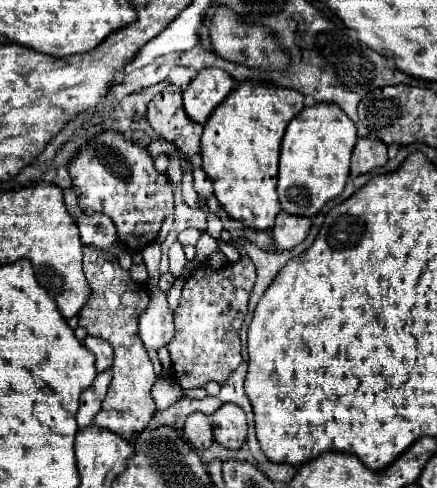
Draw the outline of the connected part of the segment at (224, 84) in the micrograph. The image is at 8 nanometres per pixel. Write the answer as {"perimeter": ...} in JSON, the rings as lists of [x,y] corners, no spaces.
{"perimeter":[[[203,68],[183,90],[183,108],[187,116],[199,124],[205,124],[233,86],[235,80],[221,68]]]}

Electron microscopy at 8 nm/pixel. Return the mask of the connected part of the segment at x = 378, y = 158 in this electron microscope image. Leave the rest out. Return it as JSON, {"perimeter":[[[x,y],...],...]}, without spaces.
{"perimeter":[[[359,138],[353,148],[351,176],[365,174],[387,162],[387,146],[377,138]]]}

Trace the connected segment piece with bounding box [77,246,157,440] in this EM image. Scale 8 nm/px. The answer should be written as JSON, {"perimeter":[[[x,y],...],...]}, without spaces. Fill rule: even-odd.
{"perimeter":[[[83,246],[83,272],[91,286],[91,298],[77,314],[79,326],[83,326],[91,336],[107,340],[115,350],[115,362],[111,366],[113,380],[109,384],[101,410],[93,418],[93,424],[99,428],[113,430],[121,438],[131,440],[135,432],[141,432],[141,428],[149,426],[149,418],[155,410],[151,386],[155,384],[157,374],[137,334],[139,316],[145,312],[151,300],[149,288],[147,284],[133,282],[129,272],[119,266],[117,258],[113,258],[111,254],[101,254],[89,246]]]}

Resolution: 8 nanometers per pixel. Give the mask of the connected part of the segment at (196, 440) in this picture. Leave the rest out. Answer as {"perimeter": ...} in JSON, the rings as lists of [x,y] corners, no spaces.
{"perimeter":[[[191,412],[185,420],[185,438],[195,446],[195,448],[209,448],[213,442],[213,428],[211,420],[203,412]]]}

